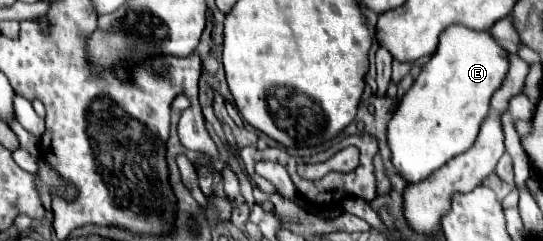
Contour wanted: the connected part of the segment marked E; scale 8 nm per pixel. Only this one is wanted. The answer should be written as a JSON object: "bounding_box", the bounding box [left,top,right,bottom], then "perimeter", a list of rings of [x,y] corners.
{"bounding_box":[388,26,508,182],"perimeter":[[[448,26],[440,36],[438,50],[404,94],[388,124],[388,146],[396,170],[408,182],[420,182],[456,154],[468,150],[488,114],[490,98],[502,86],[506,72],[508,52],[488,30],[478,32],[466,26]]]}

